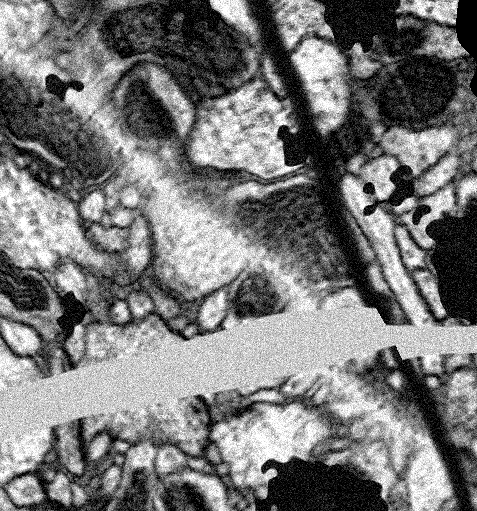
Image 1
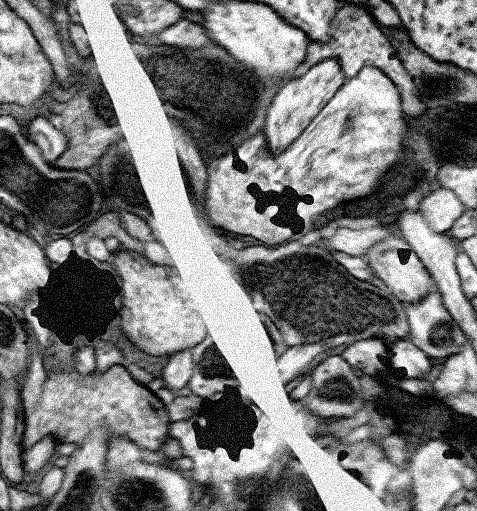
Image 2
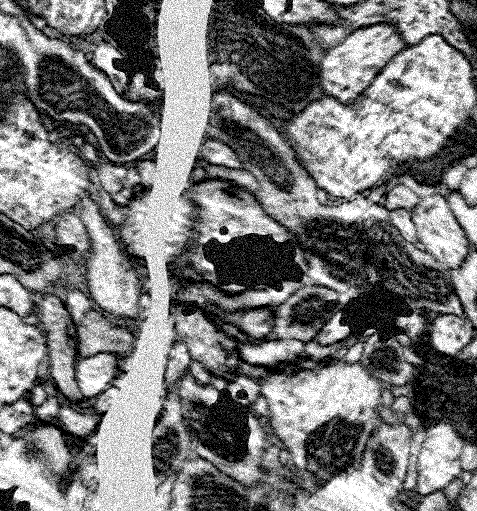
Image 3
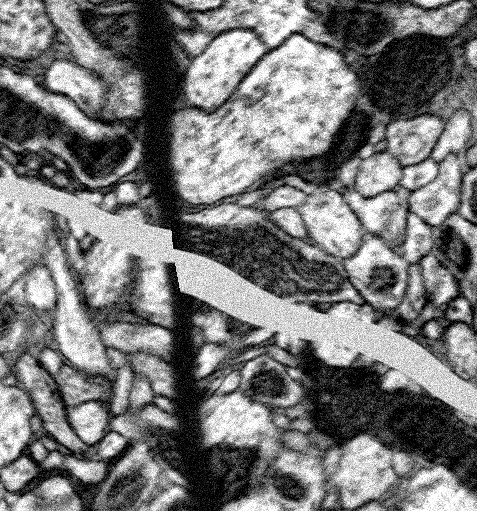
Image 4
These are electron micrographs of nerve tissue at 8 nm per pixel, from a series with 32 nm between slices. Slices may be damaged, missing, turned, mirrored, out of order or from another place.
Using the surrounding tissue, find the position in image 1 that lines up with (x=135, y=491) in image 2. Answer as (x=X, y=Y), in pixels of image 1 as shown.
(x=180, y=495)

